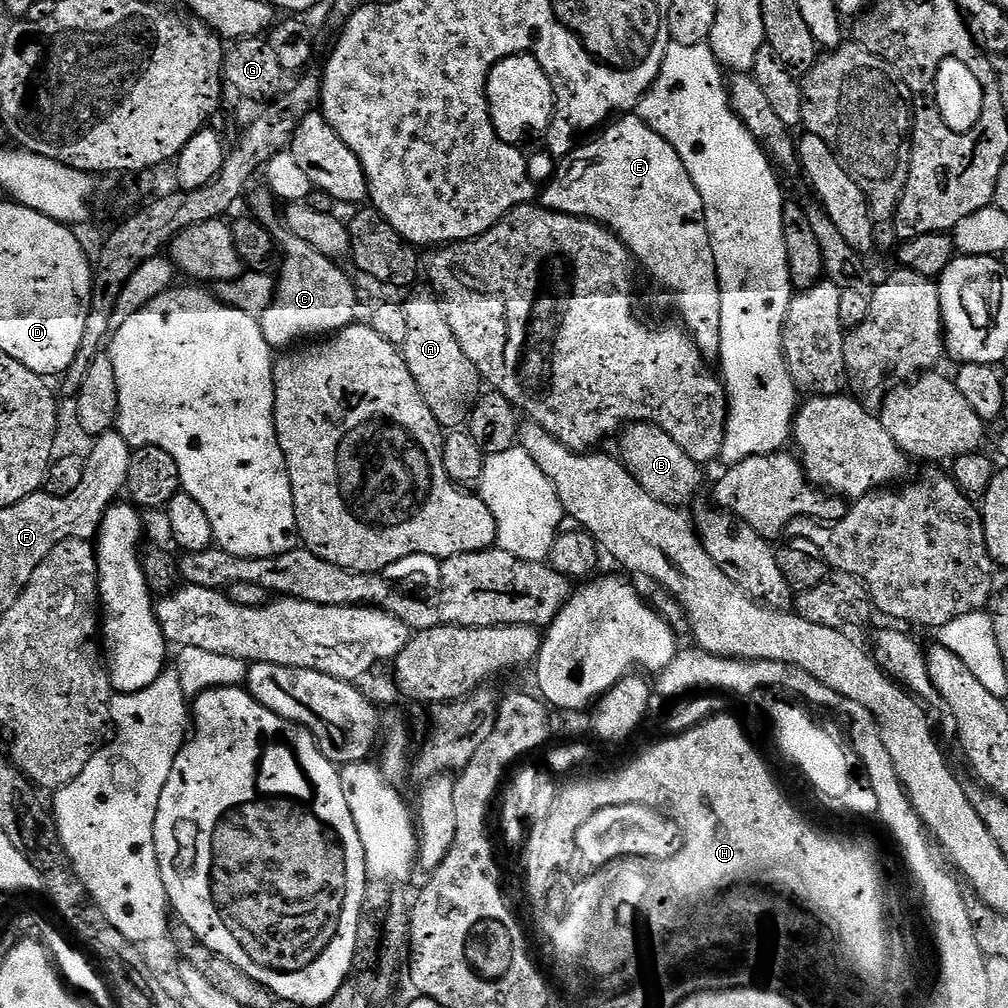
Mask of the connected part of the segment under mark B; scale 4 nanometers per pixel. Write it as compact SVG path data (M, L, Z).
M632 422L623 429L620 440L619 459L622 461L624 469L658 502L662 502L671 508L683 509L684 504L688 504L700 492L700 487L704 484L705 469L666 430L662 430L656 424L646 424L643 422Z

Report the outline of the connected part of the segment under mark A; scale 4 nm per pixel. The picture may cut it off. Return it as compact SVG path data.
M435 295L412 296L409 300L405 299L403 305L406 310L406 319L410 321L408 337L402 349L406 366L410 370L414 382L418 382L418 390L422 390L422 398L426 398L426 406L430 406L430 414L434 414L441 429L463 429L472 416L477 400L482 395L480 371L476 369L474 362L470 362L470 358L466 358L466 350L462 350L462 346L458 346L458 338L454 338L454 330L450 330L450 322L444 313L444 305Z

